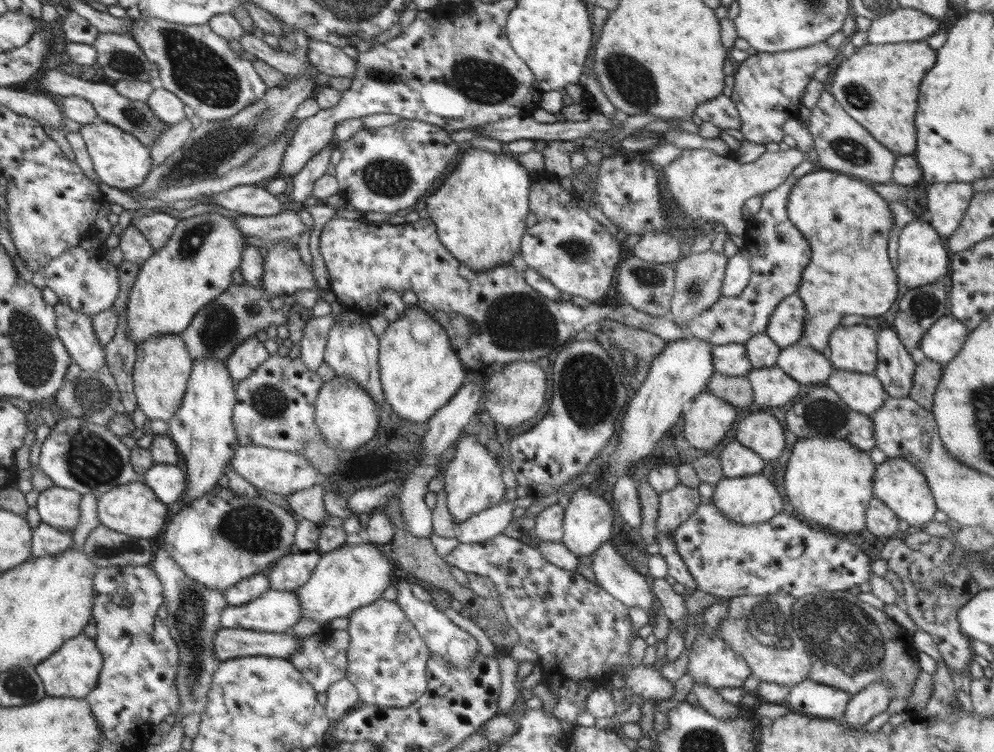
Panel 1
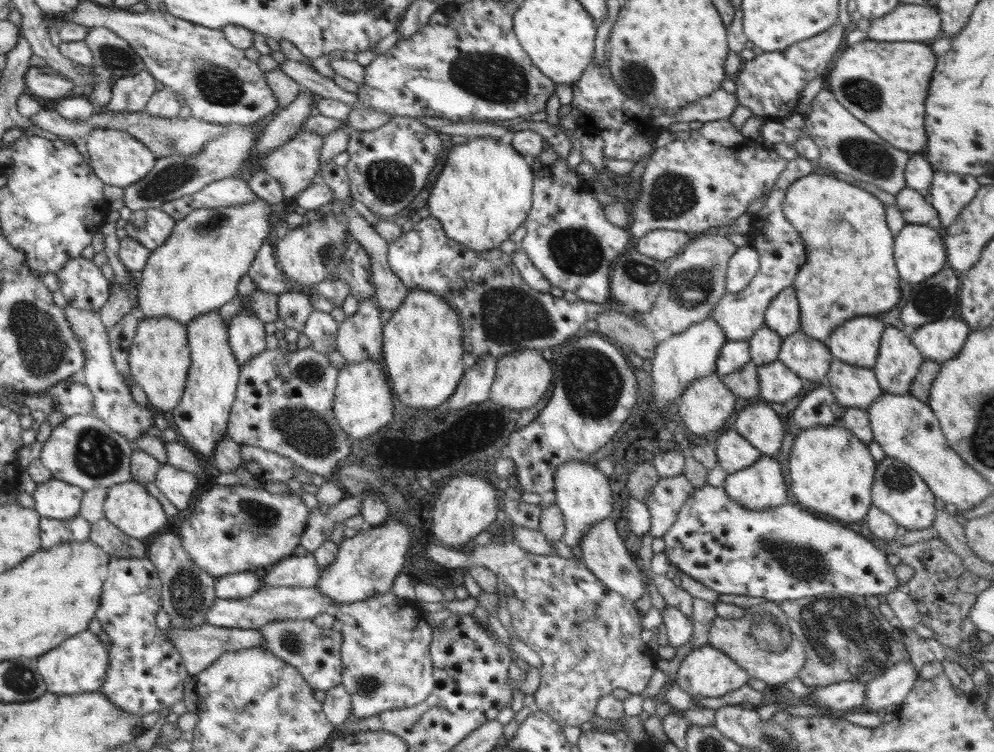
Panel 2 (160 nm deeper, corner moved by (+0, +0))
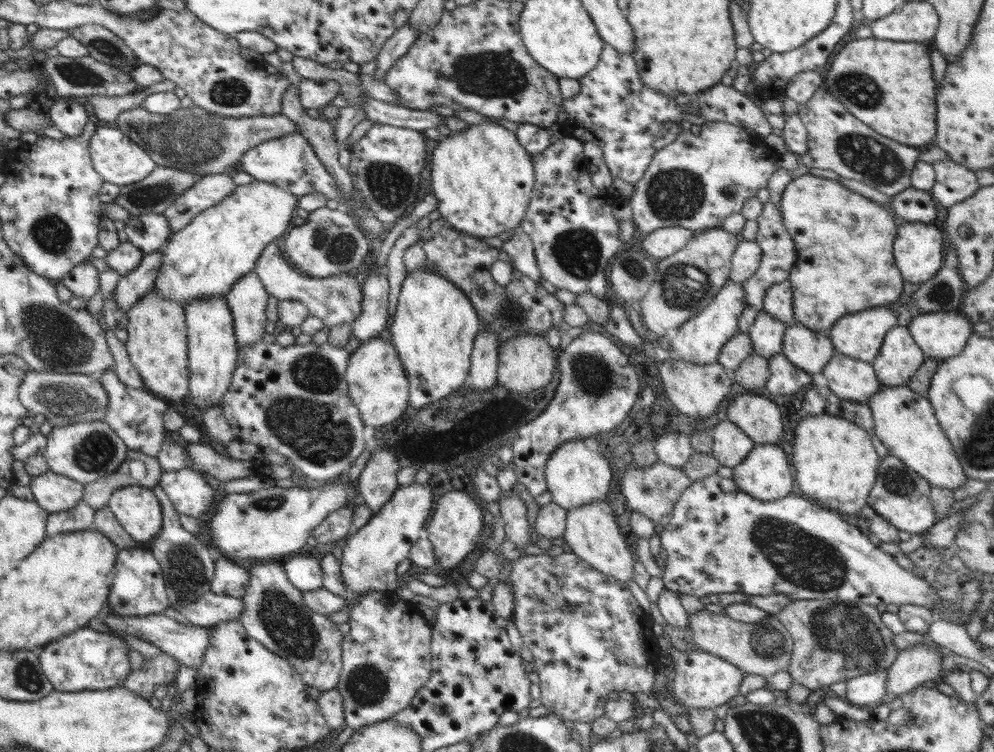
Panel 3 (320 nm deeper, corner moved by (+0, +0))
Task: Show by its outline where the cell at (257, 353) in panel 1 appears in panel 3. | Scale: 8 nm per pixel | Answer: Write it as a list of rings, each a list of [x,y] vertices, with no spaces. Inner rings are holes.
[[[252,271],[244,274],[233,282],[232,288],[225,294],[226,302],[233,314],[233,325],[238,344],[250,346],[252,343],[262,341],[265,333],[264,327],[267,317],[267,302],[270,297],[258,275]]]

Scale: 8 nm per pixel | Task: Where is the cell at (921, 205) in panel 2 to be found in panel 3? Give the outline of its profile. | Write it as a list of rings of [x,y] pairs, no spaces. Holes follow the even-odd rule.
[[[809,173],[796,177],[786,185],[780,208],[784,226],[796,243],[798,253],[788,278],[793,290],[793,317],[798,324],[819,333],[827,333],[834,321],[846,313],[898,302],[904,280],[893,256],[893,242],[897,235],[893,216],[904,222],[931,224],[937,213],[934,199],[927,191],[910,186],[892,197],[888,210],[876,201],[840,185],[838,181]]]

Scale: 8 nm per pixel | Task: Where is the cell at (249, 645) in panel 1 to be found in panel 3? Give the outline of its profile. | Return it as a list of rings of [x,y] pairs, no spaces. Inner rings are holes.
[[[108,613],[104,616],[104,624],[115,632],[123,632],[154,644],[165,654],[173,656],[181,665],[197,669],[200,665],[205,650],[209,645],[209,630],[206,626],[184,625],[177,622],[171,613],[149,614],[146,616],[120,616]]]

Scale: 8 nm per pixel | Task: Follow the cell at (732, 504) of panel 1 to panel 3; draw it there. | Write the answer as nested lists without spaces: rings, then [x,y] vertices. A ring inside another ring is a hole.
[[[755,444],[732,472],[732,482],[744,494],[762,502],[789,496],[794,486],[787,454],[778,444]]]

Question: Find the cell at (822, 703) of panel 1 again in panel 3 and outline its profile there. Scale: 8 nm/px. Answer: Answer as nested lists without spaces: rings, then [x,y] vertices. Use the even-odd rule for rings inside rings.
[[[882,669],[872,674],[861,674],[846,681],[848,703],[856,706],[870,707],[880,705],[889,694],[887,689],[887,672]]]

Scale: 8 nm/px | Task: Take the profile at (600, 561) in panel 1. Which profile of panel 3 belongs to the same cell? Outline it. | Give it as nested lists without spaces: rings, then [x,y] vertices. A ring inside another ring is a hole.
[[[606,498],[596,499],[596,502],[584,504],[584,506],[574,508],[574,510],[568,510],[566,525],[563,537],[576,556],[599,570],[600,574],[612,576],[622,586],[630,588],[628,582],[634,580],[633,566],[636,557],[627,545],[627,539],[620,532],[612,508]]]

